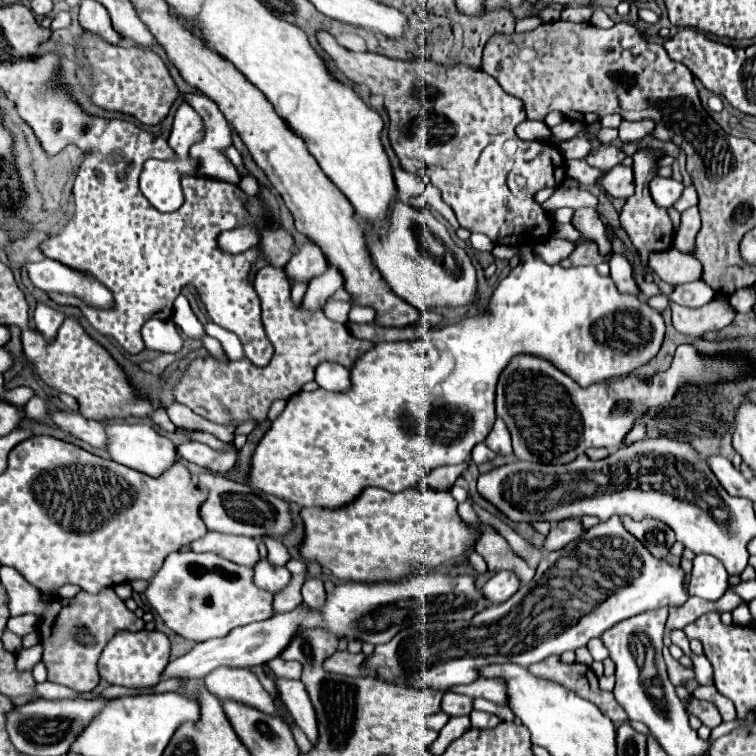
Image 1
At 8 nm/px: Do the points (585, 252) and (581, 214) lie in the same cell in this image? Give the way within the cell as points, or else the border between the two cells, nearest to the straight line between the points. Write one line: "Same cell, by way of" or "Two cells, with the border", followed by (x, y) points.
Two cells, with the border (585, 240), (594, 241), (599, 248), (599, 253), (607, 259)

